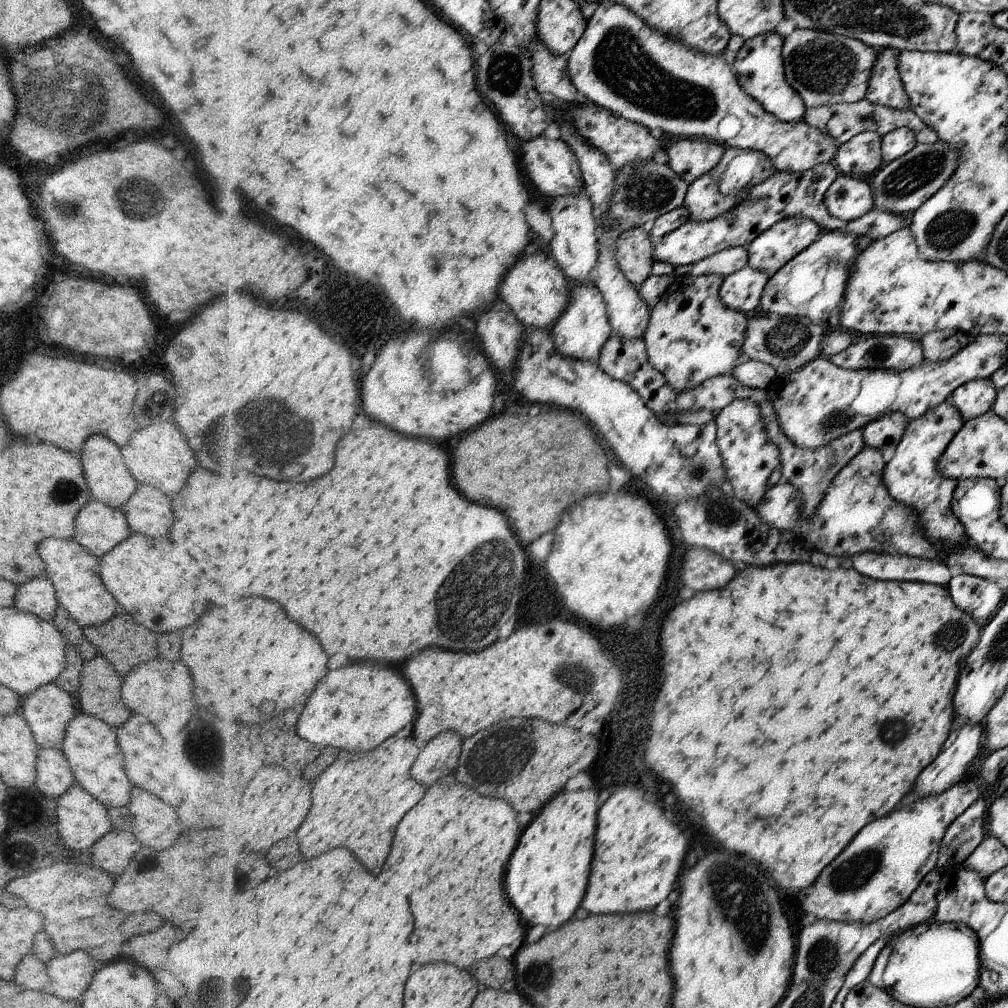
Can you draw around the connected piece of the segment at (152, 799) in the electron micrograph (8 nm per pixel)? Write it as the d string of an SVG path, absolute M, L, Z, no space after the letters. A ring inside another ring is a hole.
M134 786L129 802L133 816L131 831L144 848L172 848L183 831L176 807L143 788Z

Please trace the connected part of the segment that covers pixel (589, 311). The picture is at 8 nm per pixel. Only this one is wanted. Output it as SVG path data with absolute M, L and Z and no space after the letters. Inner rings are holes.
M595 280L588 282L569 281L570 304L566 312L556 320L556 324L551 328L551 336L556 344L556 352L566 358L582 360L582 362L592 362L598 364L600 352L604 344L611 338L611 322L608 320L607 305L604 302L603 293L595 284Z

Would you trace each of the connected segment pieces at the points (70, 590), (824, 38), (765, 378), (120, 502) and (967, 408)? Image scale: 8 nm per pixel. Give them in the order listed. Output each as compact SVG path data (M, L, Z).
M54 537L40 541L38 554L45 566L43 576L52 580L59 606L66 608L82 628L102 626L121 611L118 601L106 590L100 578L101 557L89 553L72 539Z
M796 28L783 44L784 74L792 88L803 97L807 108L855 103L865 98L872 66L880 52L861 40L810 28Z
M748 358L743 359L731 375L746 388L765 391L779 378L770 364Z
M96 433L88 437L79 457L83 464L83 475L91 492L91 498L96 499L115 509L121 509L130 500L139 482L126 468L121 457L121 448L105 434Z
M990 379L973 380L958 387L950 396L950 401L963 416L963 422L970 422L986 414L992 408L997 388Z

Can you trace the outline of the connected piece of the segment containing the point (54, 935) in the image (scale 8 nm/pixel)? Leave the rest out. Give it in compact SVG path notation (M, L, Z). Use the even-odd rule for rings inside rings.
M64 861L12 880L6 885L5 892L20 898L23 905L42 914L44 930L50 934L56 952L67 955L82 948L92 958L107 964L116 960L123 944L135 936L158 930L165 922L162 916L152 912L127 915L116 910L108 902L108 896L118 877L92 865Z

